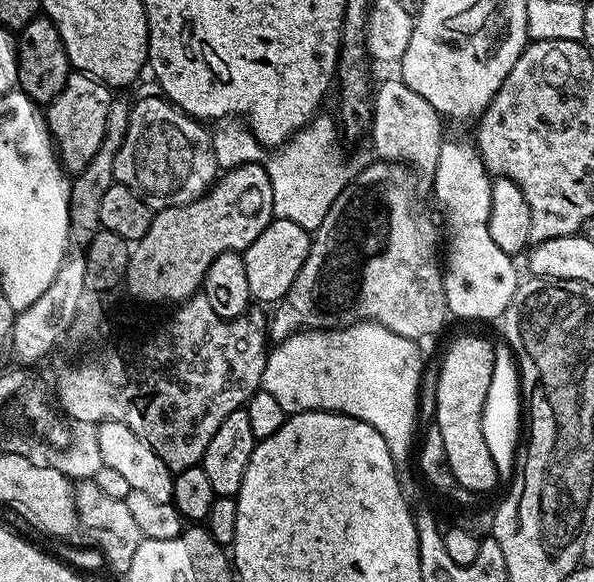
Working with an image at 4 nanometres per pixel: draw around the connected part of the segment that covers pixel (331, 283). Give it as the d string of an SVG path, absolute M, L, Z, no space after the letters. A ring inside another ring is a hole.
M374 161L363 172L356 174L348 183L347 188L333 201L329 213L325 213L325 221L314 231L311 237L311 248L305 257L305 265L301 265L301 273L293 281L289 293L284 299L280 299L275 312L269 315L269 335L272 340L282 341L291 335L296 335L298 331L304 329L338 329L340 327L350 327L352 323L380 323L385 329L397 333L401 337L409 337L416 341L424 341L430 335L435 335L449 320L447 302L445 301L445 285L443 284L443 267L441 266L441 231L429 216L423 212L421 204L415 200L415 193L411 189L411 181L403 171L404 168L397 163L386 161Z

